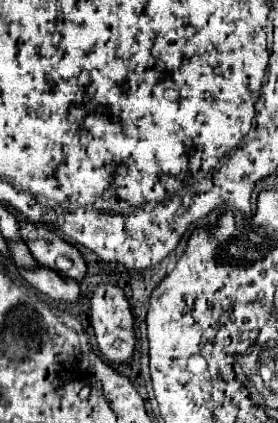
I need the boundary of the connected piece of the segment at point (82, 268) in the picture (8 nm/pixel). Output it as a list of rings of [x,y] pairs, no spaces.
[[[20,222],[20,238],[30,248],[30,254],[38,264],[44,264],[62,276],[82,280],[86,274],[86,264],[72,244],[58,238],[54,232],[44,226],[36,226],[30,222]]]

